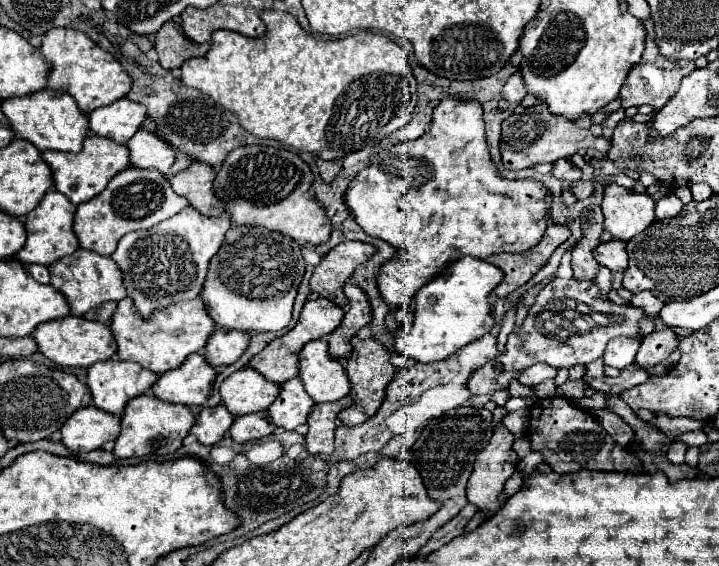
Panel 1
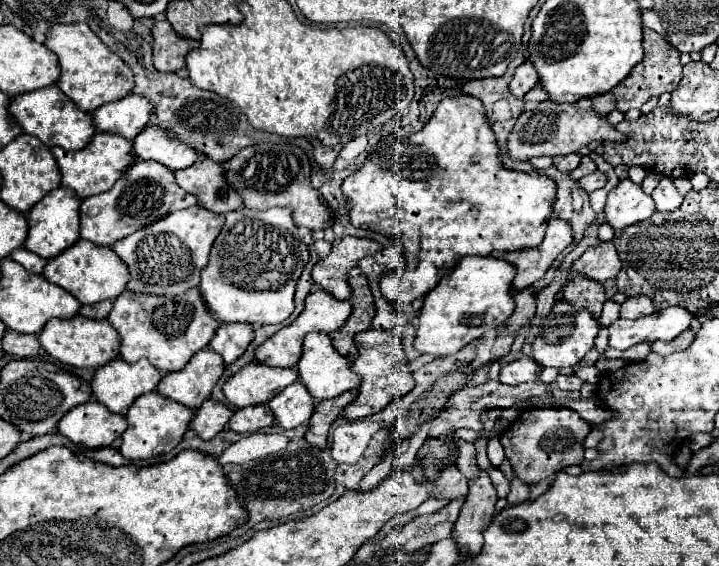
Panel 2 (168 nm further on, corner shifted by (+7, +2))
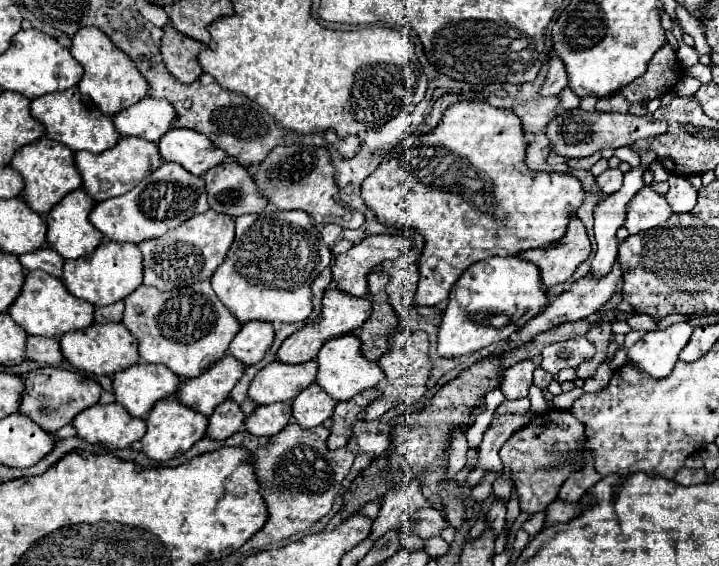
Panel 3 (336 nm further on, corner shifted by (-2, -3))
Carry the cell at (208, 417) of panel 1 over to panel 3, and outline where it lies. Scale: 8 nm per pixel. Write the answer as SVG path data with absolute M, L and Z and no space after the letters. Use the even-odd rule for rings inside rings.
M232 400L222 402L216 406L214 414L210 416L210 424L206 428L206 436L212 440L226 440L232 434L236 434L244 424L244 414L238 404Z

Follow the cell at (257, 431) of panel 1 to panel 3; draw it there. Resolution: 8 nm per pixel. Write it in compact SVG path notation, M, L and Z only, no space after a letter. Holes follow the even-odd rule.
M278 402L268 406L258 406L244 422L246 430L252 436L274 436L278 434L292 418L290 402Z

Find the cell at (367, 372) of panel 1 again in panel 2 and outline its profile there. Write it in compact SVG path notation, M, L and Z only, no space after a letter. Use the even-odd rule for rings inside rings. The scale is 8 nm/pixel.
M377 329L363 331L357 335L357 343L359 343L359 355L353 361L353 369L361 377L361 387L359 387L357 399L351 405L347 405L343 411L349 421L379 413L393 397L401 397L415 387L413 375L407 367L409 361L407 361L403 343L393 341L391 331L377 331Z

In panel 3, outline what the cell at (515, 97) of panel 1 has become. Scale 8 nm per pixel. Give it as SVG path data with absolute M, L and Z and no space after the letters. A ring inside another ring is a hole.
M552 58L548 62L548 78L540 88L540 96L556 96L560 90L564 90L568 84L564 64L558 58Z

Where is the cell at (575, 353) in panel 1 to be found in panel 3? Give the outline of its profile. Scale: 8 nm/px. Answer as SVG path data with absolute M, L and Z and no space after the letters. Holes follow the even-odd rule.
M584 336L548 344L542 350L542 368L556 374L562 368L576 368L580 362L590 360L594 356L592 342L588 342Z

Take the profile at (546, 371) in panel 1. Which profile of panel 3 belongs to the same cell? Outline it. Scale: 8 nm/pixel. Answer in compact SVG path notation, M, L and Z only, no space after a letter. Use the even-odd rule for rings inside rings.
M524 360L504 372L500 390L504 392L506 400L518 400L518 398L528 396L528 388L532 386L534 368L536 368L536 364L532 360Z

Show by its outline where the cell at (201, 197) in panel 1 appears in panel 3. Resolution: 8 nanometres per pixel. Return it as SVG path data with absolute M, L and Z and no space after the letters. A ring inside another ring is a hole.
M230 158L224 164L210 168L204 176L204 182L208 204L216 212L236 218L262 212L266 206L266 198L256 190L250 172Z

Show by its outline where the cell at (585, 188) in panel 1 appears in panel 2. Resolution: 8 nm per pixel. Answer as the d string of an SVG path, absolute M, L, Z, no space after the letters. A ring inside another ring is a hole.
M595 171L595 173L585 175L585 177L579 179L579 185L581 185L587 193L593 193L593 191L605 187L605 183L607 183L607 175L601 173L601 171Z

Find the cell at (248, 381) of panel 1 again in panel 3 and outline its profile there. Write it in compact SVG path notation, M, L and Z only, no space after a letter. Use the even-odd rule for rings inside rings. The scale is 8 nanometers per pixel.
M316 360L300 366L272 362L254 376L248 388L248 396L258 406L272 402L290 402L296 394L300 394L314 382L316 368Z

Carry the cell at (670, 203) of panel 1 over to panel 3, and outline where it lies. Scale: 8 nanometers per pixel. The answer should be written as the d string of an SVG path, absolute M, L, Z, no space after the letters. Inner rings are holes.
M670 176L668 184L670 184L670 190L666 194L666 200L668 200L672 212L674 214L690 212L698 198L696 188L684 176Z

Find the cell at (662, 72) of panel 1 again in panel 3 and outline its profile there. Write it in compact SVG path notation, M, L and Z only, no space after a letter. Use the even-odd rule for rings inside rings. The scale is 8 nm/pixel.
M666 42L656 56L650 60L648 70L644 76L634 80L632 84L624 86L620 92L624 98L634 104L642 102L648 104L654 98L660 98L666 92L672 92L674 86L684 78L684 68L676 56L676 50Z

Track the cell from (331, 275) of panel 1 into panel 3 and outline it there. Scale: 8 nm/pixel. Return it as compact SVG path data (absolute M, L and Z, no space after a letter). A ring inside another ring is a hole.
M368 236L354 244L348 252L338 254L332 264L332 280L336 288L350 296L368 294L366 274L386 258L398 258L406 252L402 236Z

